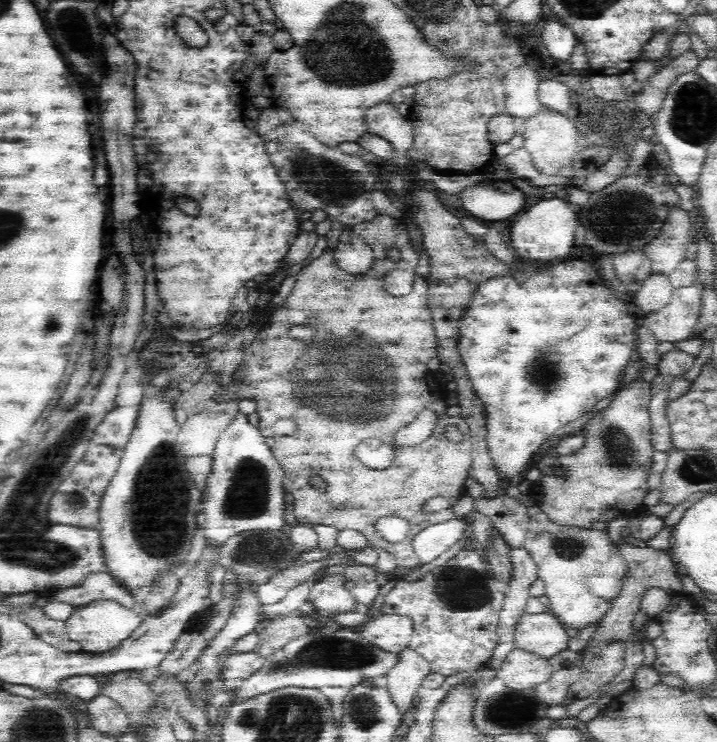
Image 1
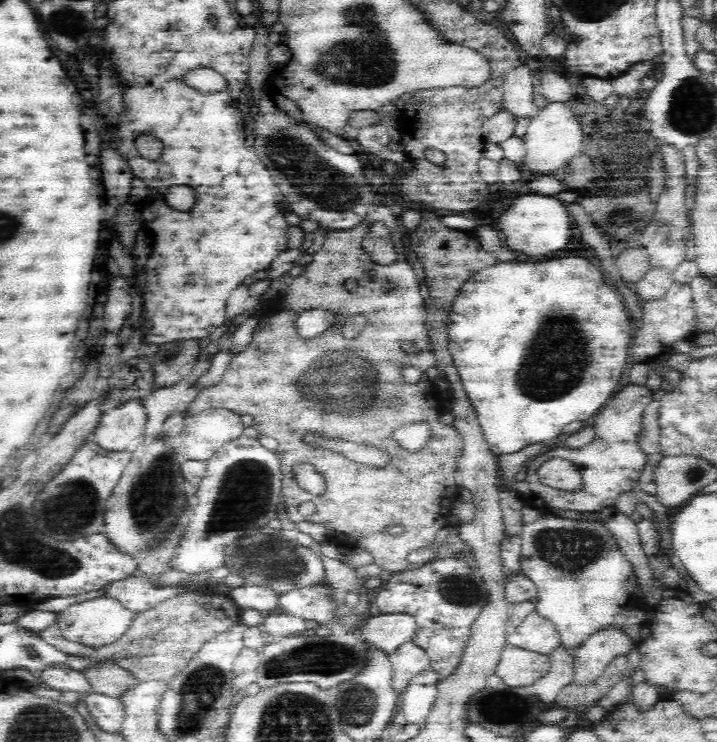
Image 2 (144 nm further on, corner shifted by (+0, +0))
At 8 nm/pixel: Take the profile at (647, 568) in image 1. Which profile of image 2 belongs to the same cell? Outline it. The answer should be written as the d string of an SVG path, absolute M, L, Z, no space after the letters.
M610 624L600 632L590 634L590 638L586 638L574 650L574 682L590 684L598 680L598 676L616 656L628 656L632 648L632 638L624 634L616 624Z

